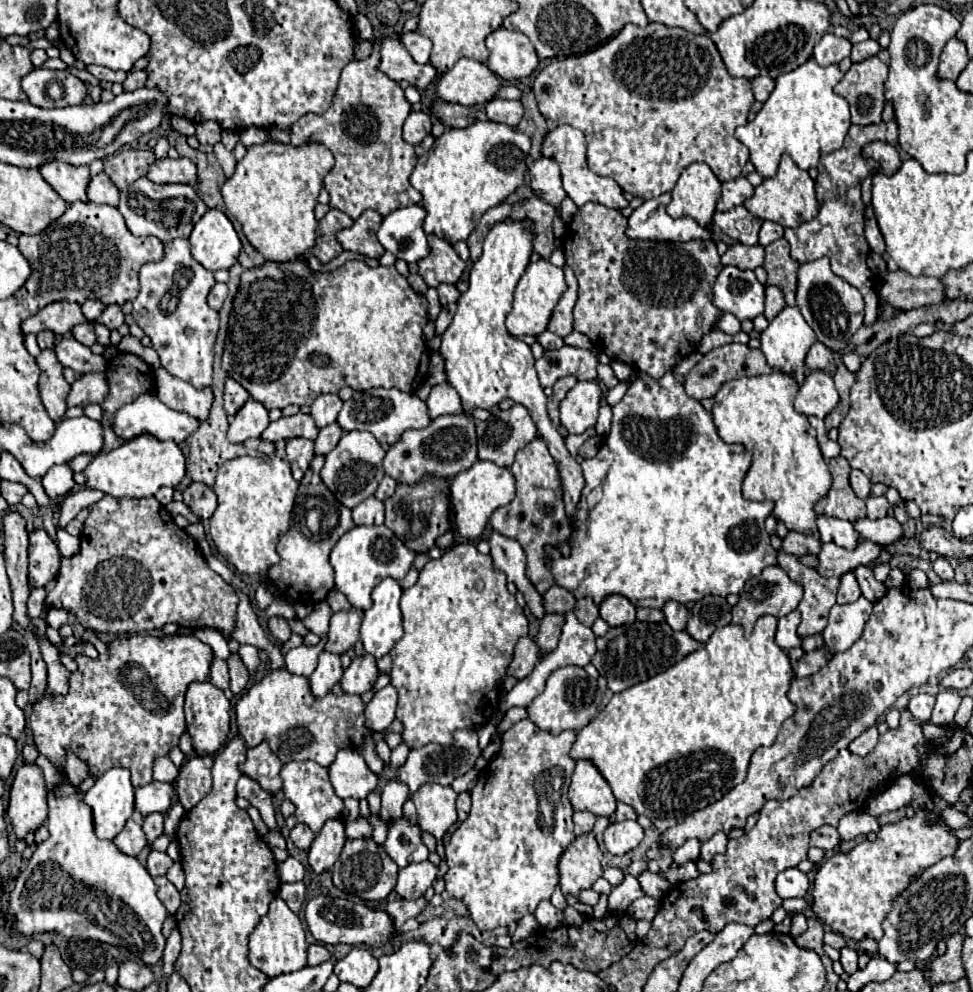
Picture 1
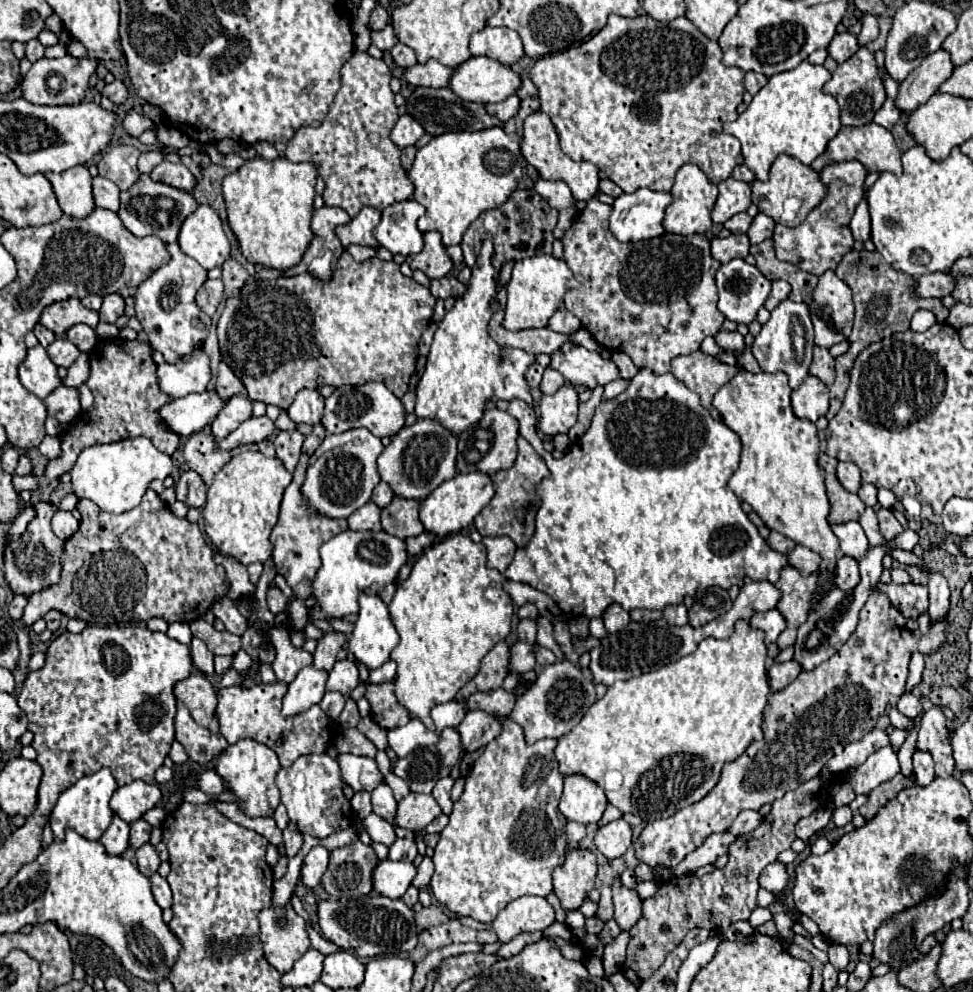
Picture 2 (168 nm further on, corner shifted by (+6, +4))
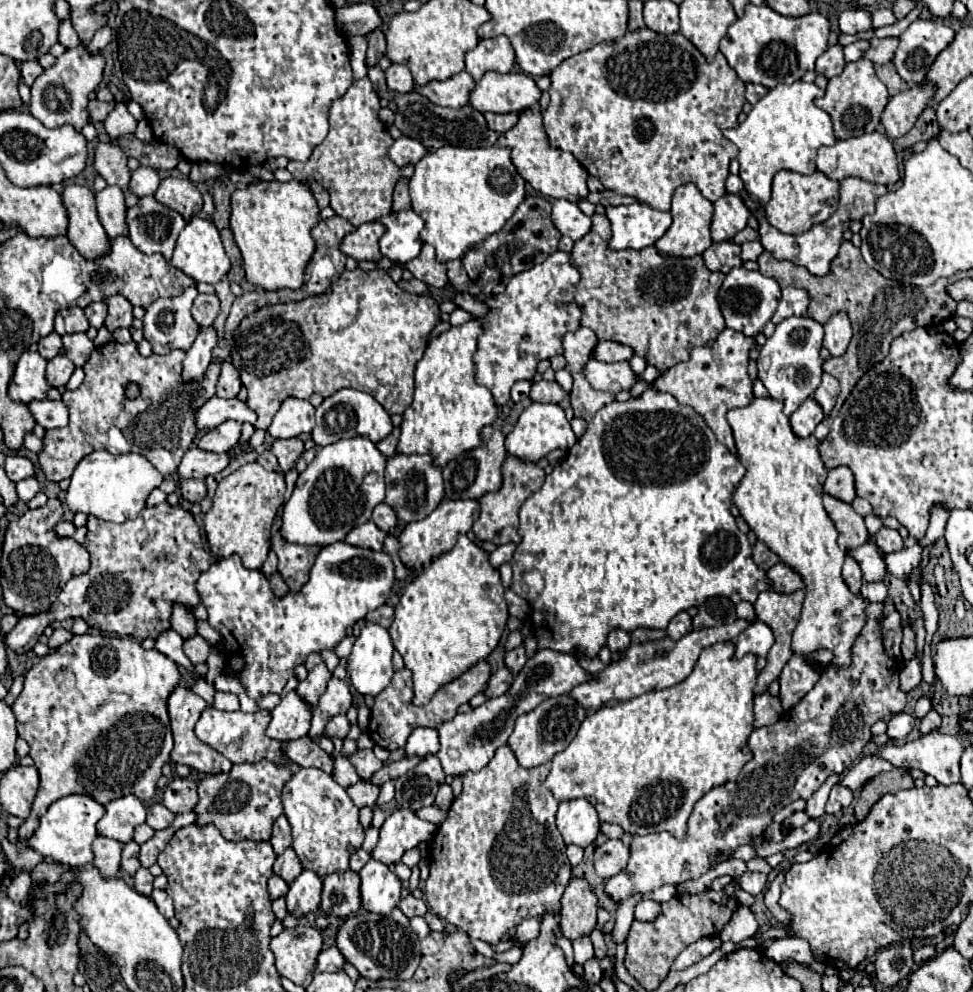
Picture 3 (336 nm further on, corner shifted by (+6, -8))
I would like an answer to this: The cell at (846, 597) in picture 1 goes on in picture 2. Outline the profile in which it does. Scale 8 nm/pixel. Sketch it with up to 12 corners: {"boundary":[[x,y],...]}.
{"boundary":[[842,557],[834,569],[834,587],[852,591],[860,581],[856,559]]}

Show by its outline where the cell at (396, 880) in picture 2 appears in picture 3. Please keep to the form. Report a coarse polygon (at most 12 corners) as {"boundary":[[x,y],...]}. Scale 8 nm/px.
{"boundary":[[380,861],[360,869],[362,907],[388,915],[402,883]]}

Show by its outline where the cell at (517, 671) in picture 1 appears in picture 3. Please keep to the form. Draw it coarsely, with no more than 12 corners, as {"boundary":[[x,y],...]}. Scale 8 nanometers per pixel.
{"boundary":[[480,661],[414,705],[412,673],[394,673],[376,697],[368,735],[402,749],[412,729],[438,727],[484,691],[490,665]]}

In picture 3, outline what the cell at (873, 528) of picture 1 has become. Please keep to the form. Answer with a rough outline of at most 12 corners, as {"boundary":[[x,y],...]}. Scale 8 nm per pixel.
{"boundary":[[882,527],[874,537],[886,555],[904,547],[900,533]]}

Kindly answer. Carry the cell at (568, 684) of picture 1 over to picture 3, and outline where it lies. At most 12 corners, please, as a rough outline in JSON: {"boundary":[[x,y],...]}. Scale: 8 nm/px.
{"boundary":[[550,697],[516,719],[508,739],[524,769],[576,737],[586,709]]}

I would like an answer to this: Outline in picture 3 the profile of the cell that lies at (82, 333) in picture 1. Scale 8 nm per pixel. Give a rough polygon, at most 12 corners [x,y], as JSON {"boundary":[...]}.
{"boundary":[[86,333],[64,335],[66,357],[82,367],[94,343]]}

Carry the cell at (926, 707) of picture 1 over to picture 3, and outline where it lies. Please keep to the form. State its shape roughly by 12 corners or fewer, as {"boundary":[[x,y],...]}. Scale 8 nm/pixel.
{"boundary":[[898,713],[888,721],[886,735],[906,739],[914,729],[914,717]]}

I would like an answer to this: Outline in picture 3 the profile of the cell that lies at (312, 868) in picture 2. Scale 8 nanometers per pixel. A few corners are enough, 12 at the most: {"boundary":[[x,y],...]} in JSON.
{"boundary":[[302,871],[286,893],[296,919],[320,907],[322,879]]}

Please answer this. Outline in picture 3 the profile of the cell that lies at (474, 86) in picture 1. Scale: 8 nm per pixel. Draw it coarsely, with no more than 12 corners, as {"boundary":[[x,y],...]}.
{"boundary":[[488,71],[470,93],[480,113],[518,113],[540,87],[524,73]]}

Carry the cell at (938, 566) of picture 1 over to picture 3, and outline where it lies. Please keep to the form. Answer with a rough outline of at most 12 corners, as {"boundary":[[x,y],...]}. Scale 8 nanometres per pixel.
{"boundary":[[920,659],[904,661],[900,687],[910,693],[922,681]]}

